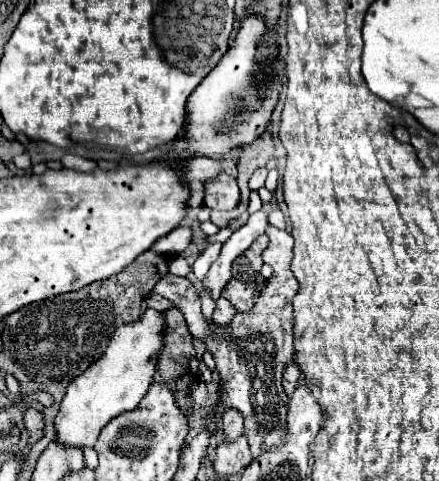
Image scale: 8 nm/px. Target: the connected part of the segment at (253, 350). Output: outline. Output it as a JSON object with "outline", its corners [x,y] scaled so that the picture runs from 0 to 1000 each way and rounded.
{"outline":[[[617,468],[608,472],[608,493],[617,501],[599,522],[599,543],[622,555],[622,576],[613,580],[576,642],[567,651],[540,651],[522,676],[467,672],[453,613],[426,576],[380,568],[349,597],[353,609],[380,617],[417,651],[431,692],[453,696],[472,730],[481,730],[503,784],[503,838],[549,854],[558,871],[558,909],[567,917],[576,954],[595,950],[595,942],[608,933],[645,925],[654,904],[654,821],[640,805],[640,780],[654,755],[672,751],[663,622],[677,609],[681,588],[663,563],[667,493],[658,480],[640,480]]]}

